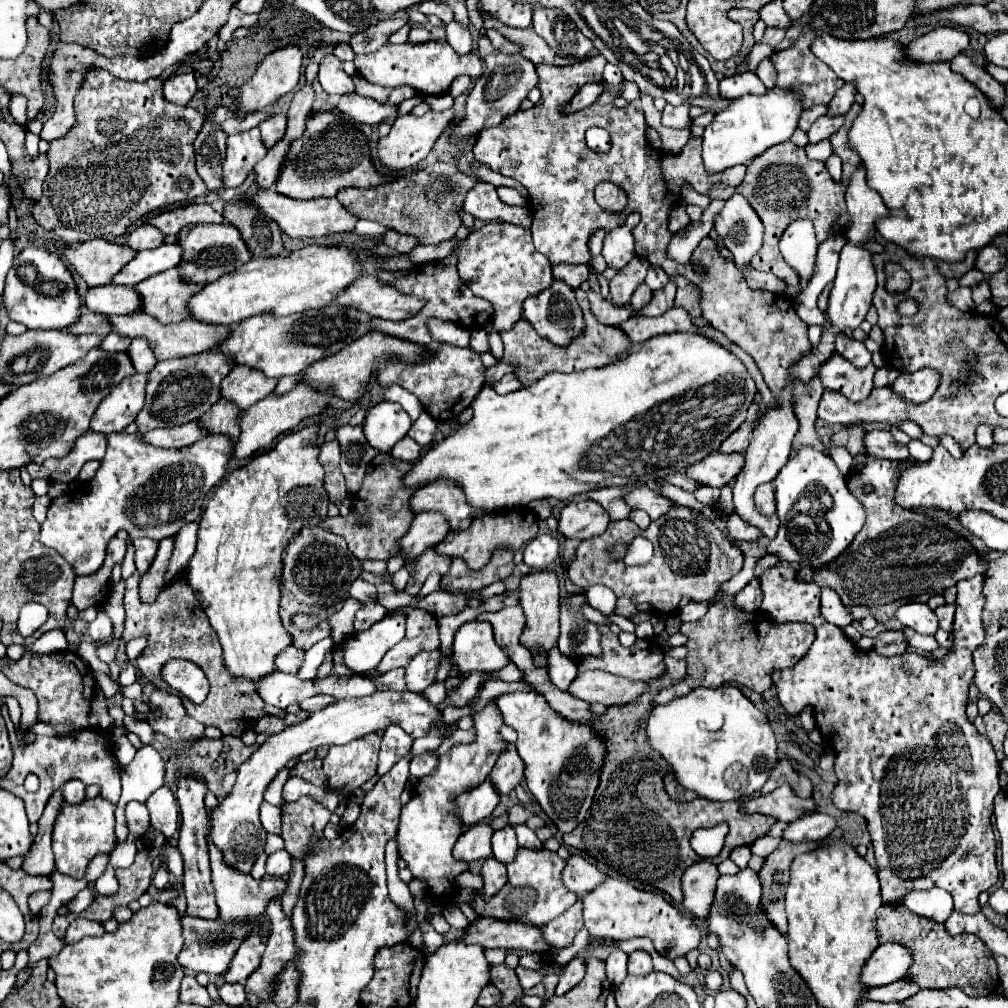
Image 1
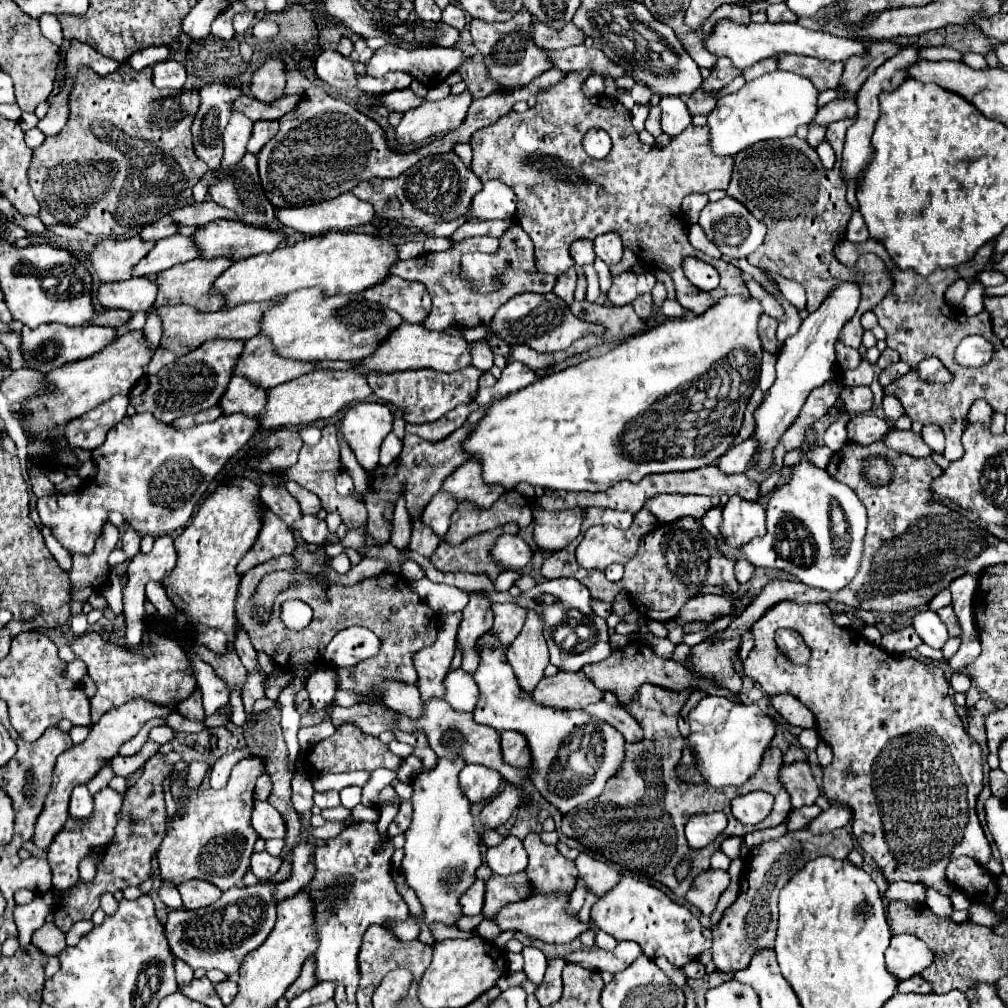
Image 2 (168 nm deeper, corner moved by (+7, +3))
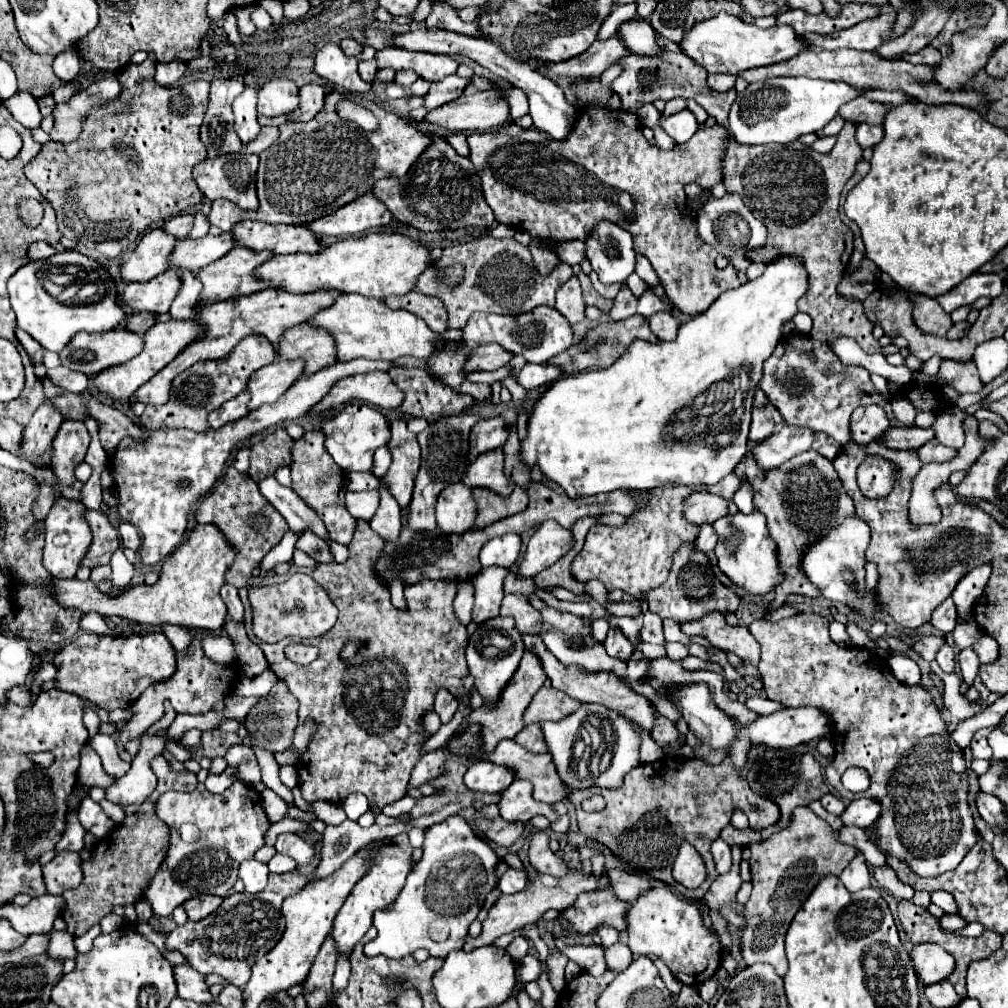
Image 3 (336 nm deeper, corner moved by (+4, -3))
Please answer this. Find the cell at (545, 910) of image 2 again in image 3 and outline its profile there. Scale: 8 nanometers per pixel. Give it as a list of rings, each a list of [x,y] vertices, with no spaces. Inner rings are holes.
[[[607,887],[607,889],[581,893],[575,905],[563,911],[563,915],[569,927],[579,931],[581,935],[593,933],[603,923],[613,925],[617,931],[625,931],[627,921],[623,919],[623,915],[627,915],[627,907],[629,903],[623,903],[621,899],[617,899],[615,891]]]

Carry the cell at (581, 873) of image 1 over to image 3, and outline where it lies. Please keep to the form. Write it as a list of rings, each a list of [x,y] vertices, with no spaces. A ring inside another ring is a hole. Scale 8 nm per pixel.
[[[609,869],[607,875],[611,879],[611,887],[615,889],[617,897],[627,903],[635,903],[635,899],[639,899],[639,895],[643,895],[643,891],[651,889],[649,879],[627,873],[623,869]]]

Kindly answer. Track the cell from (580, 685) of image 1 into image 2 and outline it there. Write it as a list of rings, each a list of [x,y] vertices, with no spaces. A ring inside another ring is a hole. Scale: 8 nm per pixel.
[[[560,671],[554,677],[544,677],[536,685],[532,697],[534,701],[554,709],[580,709],[590,703],[598,703],[604,697],[604,691],[596,689],[594,681],[588,679],[582,671]]]

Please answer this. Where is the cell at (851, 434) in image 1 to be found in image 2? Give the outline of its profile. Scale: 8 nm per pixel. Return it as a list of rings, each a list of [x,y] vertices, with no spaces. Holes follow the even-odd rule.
[[[856,415],[848,423],[848,441],[856,441],[858,445],[870,445],[874,441],[880,441],[890,429],[892,425],[876,415]]]

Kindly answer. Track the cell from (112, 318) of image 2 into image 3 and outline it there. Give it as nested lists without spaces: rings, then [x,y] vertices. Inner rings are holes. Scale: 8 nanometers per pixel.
[[[147,311],[135,313],[135,315],[131,315],[131,317],[127,319],[127,329],[133,331],[133,333],[143,335],[149,327],[153,327],[153,325],[157,323],[157,317],[159,317],[159,315],[151,315],[151,313],[147,313]]]

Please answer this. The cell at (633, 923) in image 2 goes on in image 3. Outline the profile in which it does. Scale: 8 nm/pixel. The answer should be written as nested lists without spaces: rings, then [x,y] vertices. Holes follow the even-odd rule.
[[[649,889],[627,911],[627,945],[635,955],[657,955],[667,963],[673,977],[683,985],[695,985],[697,975],[709,967],[709,977],[719,969],[721,943],[715,931],[707,929],[701,911],[679,899],[671,889]]]

